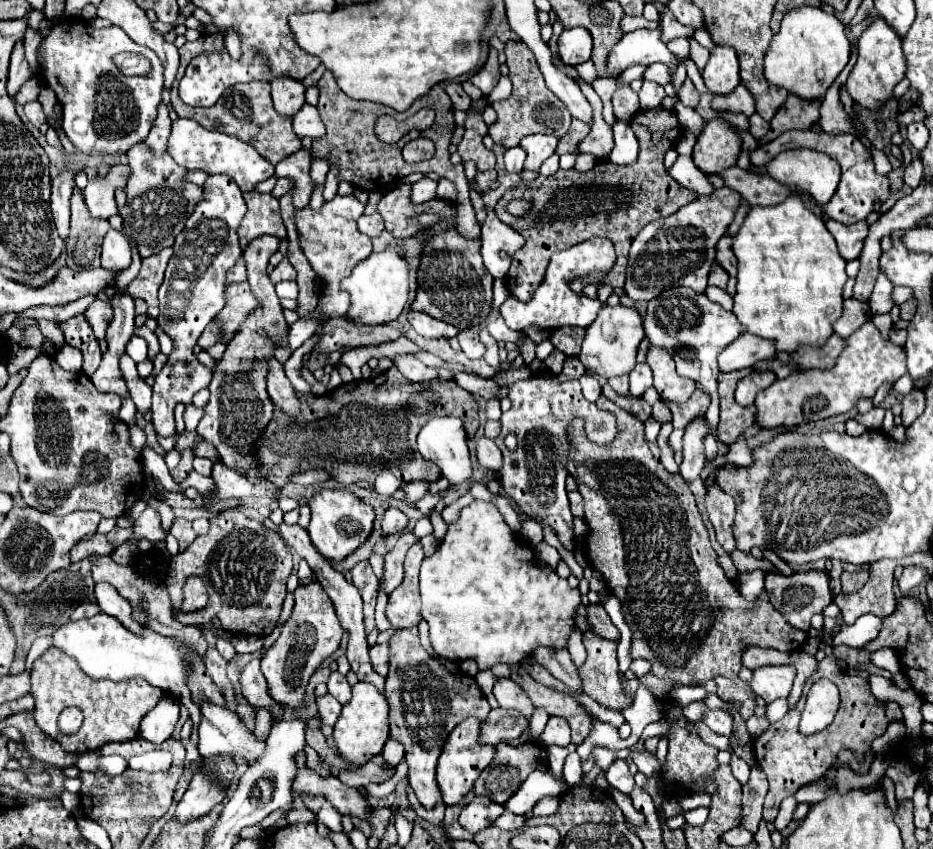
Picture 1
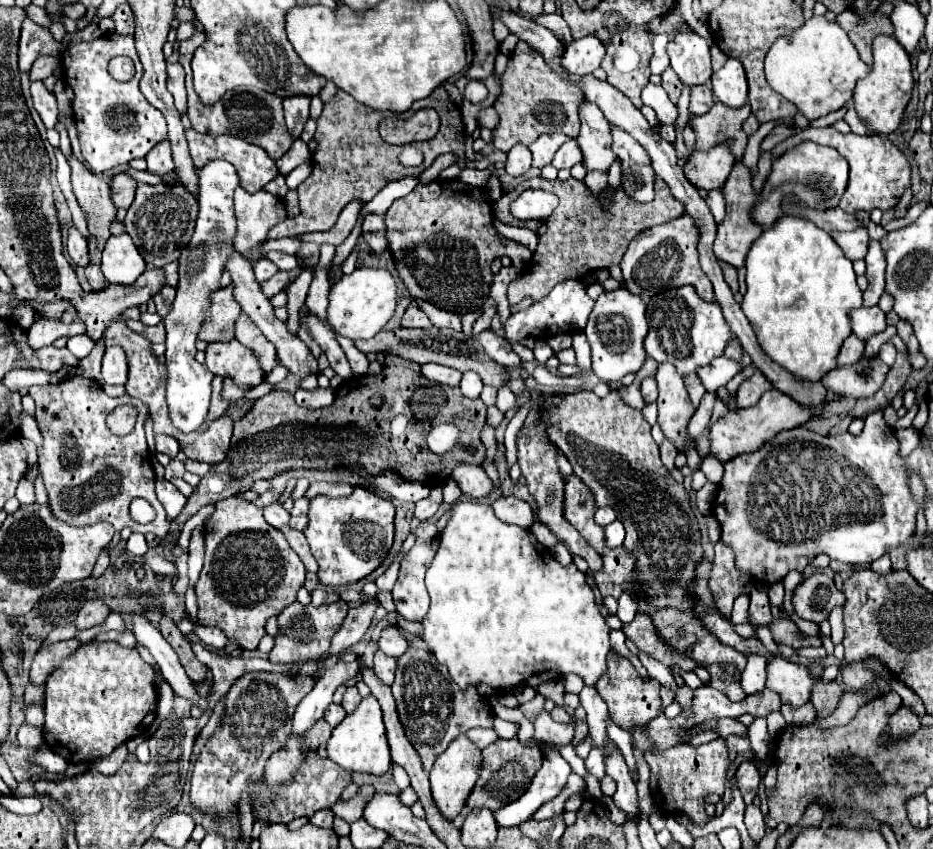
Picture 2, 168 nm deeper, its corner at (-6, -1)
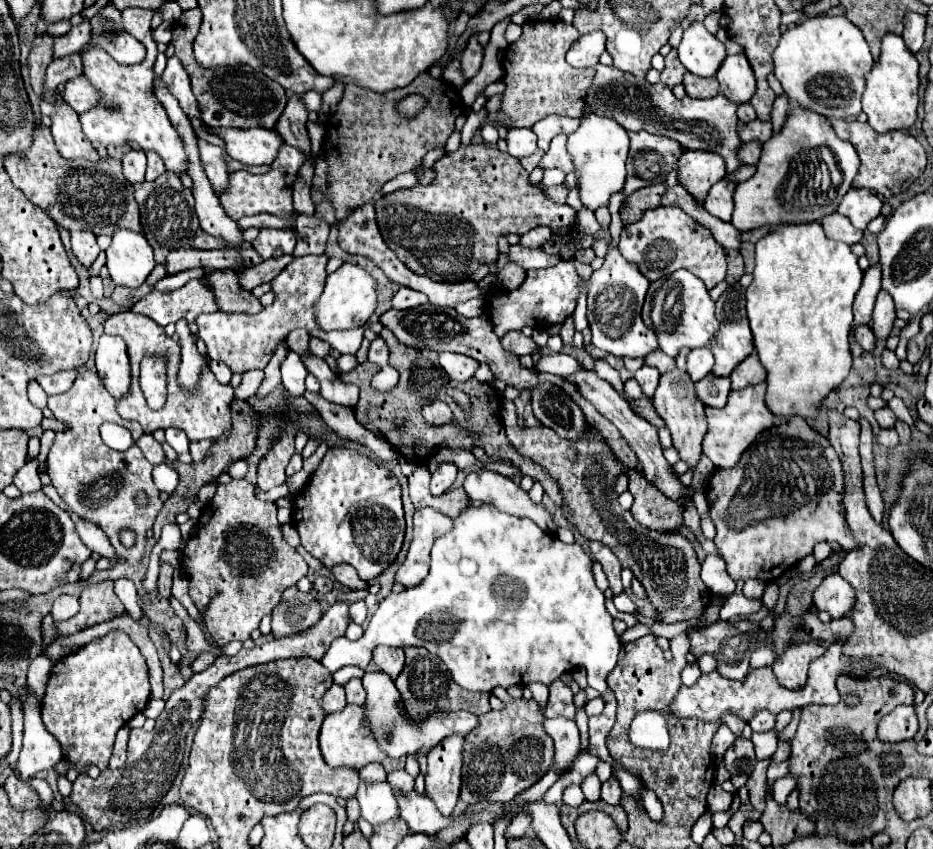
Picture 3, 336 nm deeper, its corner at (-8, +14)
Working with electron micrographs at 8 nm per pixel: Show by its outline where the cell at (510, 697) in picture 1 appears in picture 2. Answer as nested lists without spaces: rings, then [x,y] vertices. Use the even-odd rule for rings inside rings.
[[[541,711],[541,715],[533,721],[533,725],[535,725],[533,739],[541,743],[569,745],[575,735],[575,727],[571,723],[555,723],[547,711]]]

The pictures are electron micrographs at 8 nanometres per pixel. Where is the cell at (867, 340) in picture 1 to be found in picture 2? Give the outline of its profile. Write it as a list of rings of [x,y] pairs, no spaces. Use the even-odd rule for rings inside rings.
[[[771,389],[769,393],[765,393],[761,397],[761,401],[757,405],[747,407],[747,409],[731,409],[727,415],[719,417],[711,425],[709,455],[717,457],[721,463],[727,463],[737,455],[757,451],[765,441],[773,439],[779,431],[799,427],[807,419],[809,419],[809,411],[805,411],[803,407],[797,407],[797,403],[793,403],[793,399],[789,399],[787,395],[781,395],[781,391]]]

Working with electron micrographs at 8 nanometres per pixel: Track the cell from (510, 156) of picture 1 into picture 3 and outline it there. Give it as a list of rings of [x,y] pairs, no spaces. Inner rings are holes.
[[[513,128],[507,134],[507,144],[511,156],[525,158],[537,150],[537,136],[529,128]]]

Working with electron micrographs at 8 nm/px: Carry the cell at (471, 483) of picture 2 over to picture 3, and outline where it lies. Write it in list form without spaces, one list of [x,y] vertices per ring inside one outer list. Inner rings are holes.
[[[485,468],[473,470],[463,482],[463,488],[471,500],[491,502],[507,514],[531,518],[545,532],[555,532],[557,528],[551,520],[551,514],[541,504],[533,504],[519,484],[497,472],[489,472]]]

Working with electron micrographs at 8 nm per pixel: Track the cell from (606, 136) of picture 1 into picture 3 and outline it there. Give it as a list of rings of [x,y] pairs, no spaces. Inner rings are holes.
[[[645,130],[629,132],[631,150],[629,150],[629,170],[627,170],[627,186],[623,194],[631,194],[643,186],[659,184],[673,170],[677,158],[683,154],[679,142],[655,136]]]

